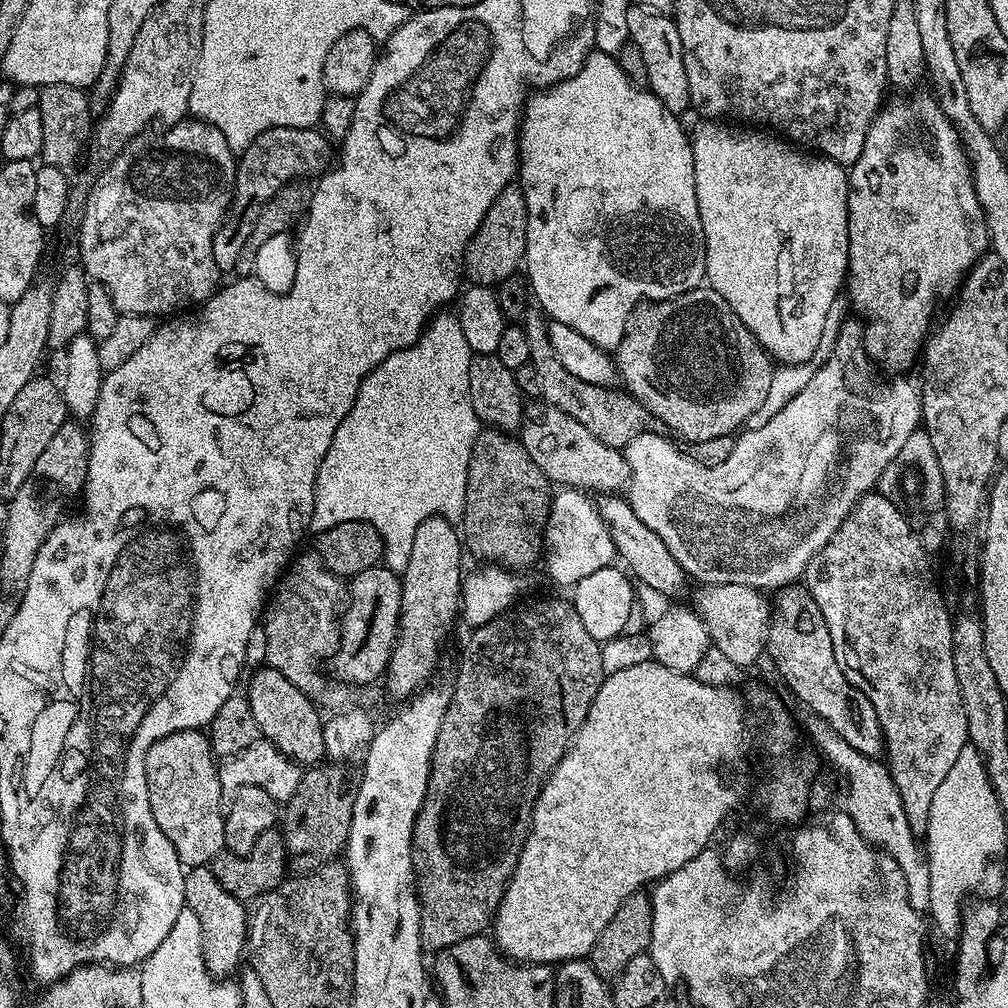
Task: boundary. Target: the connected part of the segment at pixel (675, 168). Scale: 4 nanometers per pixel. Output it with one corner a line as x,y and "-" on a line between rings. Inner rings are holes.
595,50
589,52
590,54
585,58
584,65
581,66
580,72
574,73
573,76
566,77
565,80
563,77
559,82
545,87
543,90
533,91
524,101
524,110
520,117
520,130
518,133
518,147
520,150
518,184
519,187
524,189
524,201
528,207
528,233
526,234
526,246
528,248
524,252
524,260
526,261
526,268
528,264
526,279
530,285
531,295
534,297
534,300
540,303
541,309
539,308
539,311
543,313
549,321
557,320
558,322
565,323
566,326
570,326
571,329
582,334
583,338
588,338
594,346
598,346
605,350
615,350
620,344
620,340
624,337
624,329
632,313
636,311
641,301
651,302
653,300
665,300
671,296
682,294
691,288
701,287
701,285
705,283
706,246
704,245
702,218
698,214
698,194
696,193
696,183
694,182
694,154
692,153
692,142
690,136
684,133
681,126
679,126
677,113
666,110
666,106
662,106
662,102
658,102
658,98
652,92
637,88
635,84
631,84
626,78
626,74
620,69
620,61
617,57
607,56
606,53

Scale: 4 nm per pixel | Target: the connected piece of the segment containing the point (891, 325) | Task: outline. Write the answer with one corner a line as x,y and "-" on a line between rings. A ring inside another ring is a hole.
931,95
920,96
917,98
917,100
910,101
908,107
904,104
886,104
887,103
885,103
883,107
881,107
879,111
873,115
868,125
868,133
864,136
862,154
851,165
850,171
848,172
848,275
846,277
846,296
850,301
851,307
853,309
857,308
857,310
861,312
859,315
862,317
863,323
866,325
864,329
864,347
868,349
869,357
871,357
871,359
875,361
877,365
885,364
885,366
892,371
892,374
900,374
903,373
900,372
903,370
903,368
910,367
915,360
917,363
918,353
921,351
922,345
925,343
926,337
929,335
930,325
933,323
932,311
934,311
936,308
936,299
943,294
944,287
946,287
947,284
952,287
952,290
959,289
964,277
968,275
968,271
974,267
977,260
979,260
981,256
985,255
985,253
989,251
990,237
988,234
988,225
984,218
984,212
981,210
980,203
976,197
976,187
974,187
972,184
972,166
968,158
965,145
962,143
961,133
952,127
952,124
950,121
948,121
947,116
945,116
944,112
941,110
940,105
936,103
935,99
933,99

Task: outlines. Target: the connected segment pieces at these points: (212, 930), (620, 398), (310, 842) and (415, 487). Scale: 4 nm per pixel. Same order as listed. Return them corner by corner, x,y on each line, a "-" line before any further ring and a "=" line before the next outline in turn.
211,867
194,868
190,880
184,880
184,896
190,896
186,906
190,910
204,912
206,928
206,948
202,948
202,958
206,962
206,970
217,978
226,978
226,968
233,973
237,971
241,960
246,954
248,943
248,908
245,901
234,898
234,894
226,894
222,890
222,882
214,878
=
525,315
522,327
526,342
530,342
530,362
537,371
538,382
541,383
540,396
544,404
552,404
558,410
570,414
570,418
582,422
582,426
586,426
586,430
590,430
590,434
594,434
598,442
606,442
606,446
611,448
623,450
631,440
638,438
638,434
653,431
654,421
650,410
646,410
646,406
642,406
642,402
635,400
627,390
616,386
591,385
590,382
584,382
570,374
555,357
554,349
550,346
545,317
535,315
=
324,762
312,766
301,775
297,790
283,805
282,839
286,849
286,864
293,873
303,874
331,864
341,855
348,843
350,818
354,814
353,785
348,785
348,776
339,763
=
437,314
429,319
424,331
409,348
390,354
369,376
364,377
362,386
354,398
354,406
350,406
350,414
346,414
338,430
334,430
334,442
330,442
330,450
326,450
326,458
322,458
322,466
316,475
314,514
311,523
313,529
323,530
351,520
360,520
370,525
381,536
383,563
392,572
400,574
403,573
406,562
410,558
410,546
414,546
414,530
423,520
431,516
441,516
453,522
462,520
466,498
467,464
470,462
471,450
475,446
476,438
482,431
482,421
476,416
468,393
470,385
467,381
467,371
470,370
473,355
466,342
466,334
462,334
459,319
455,315

